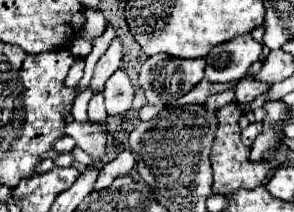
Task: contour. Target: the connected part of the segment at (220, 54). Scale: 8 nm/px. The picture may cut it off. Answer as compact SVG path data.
M244 33L242 37L234 37L234 41L226 41L210 51L210 55L206 57L206 79L212 83L236 81L248 73L248 67L254 61L258 61L260 53L262 53L262 45L258 41L254 41L254 37L250 33Z

